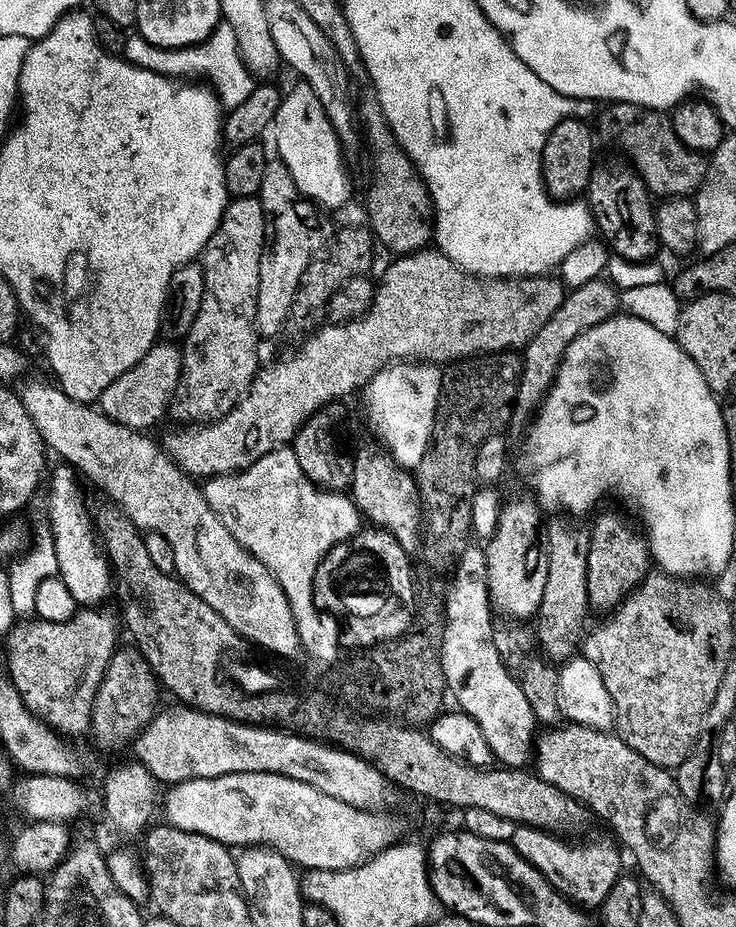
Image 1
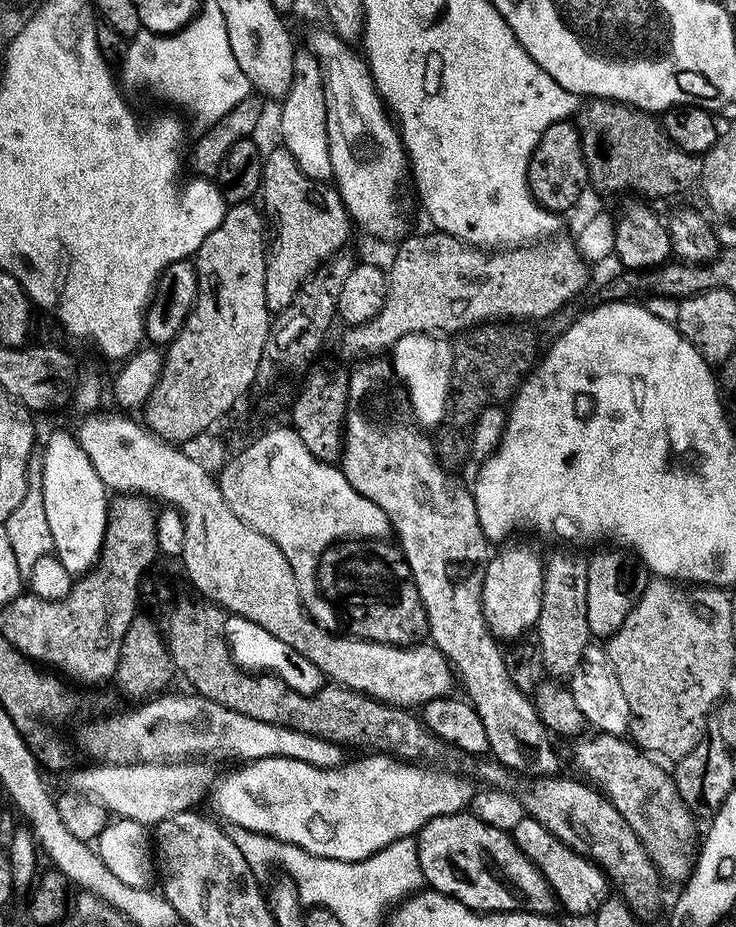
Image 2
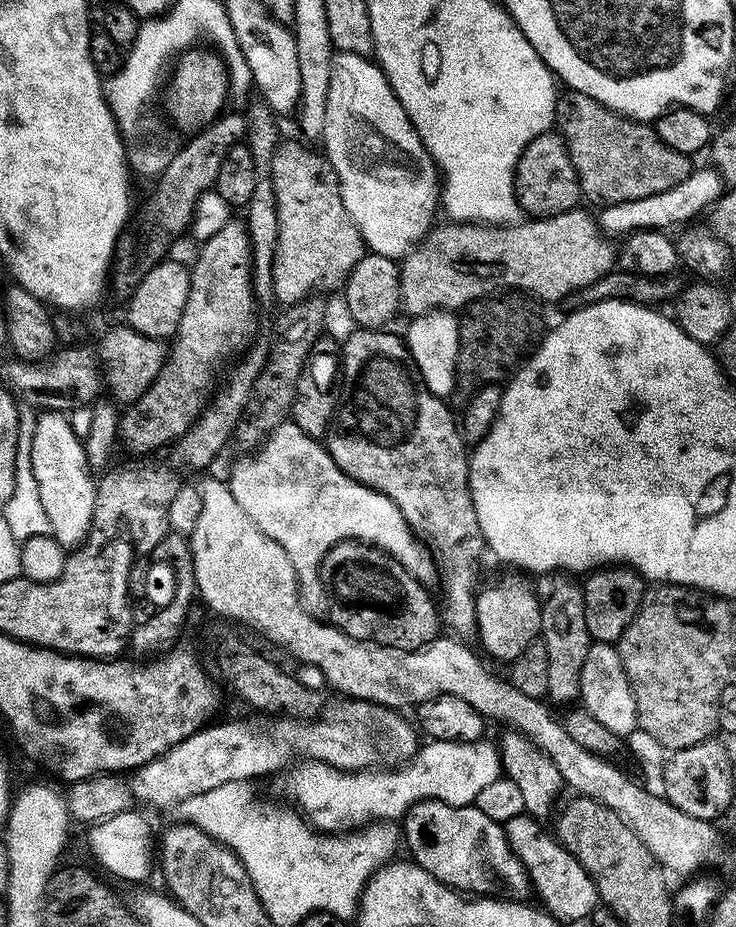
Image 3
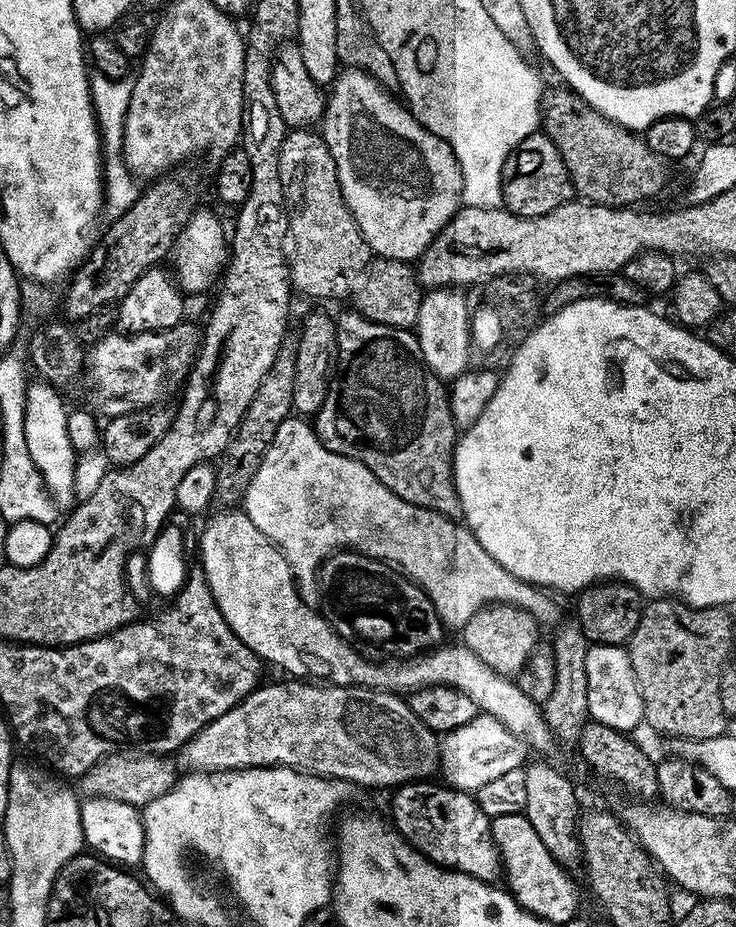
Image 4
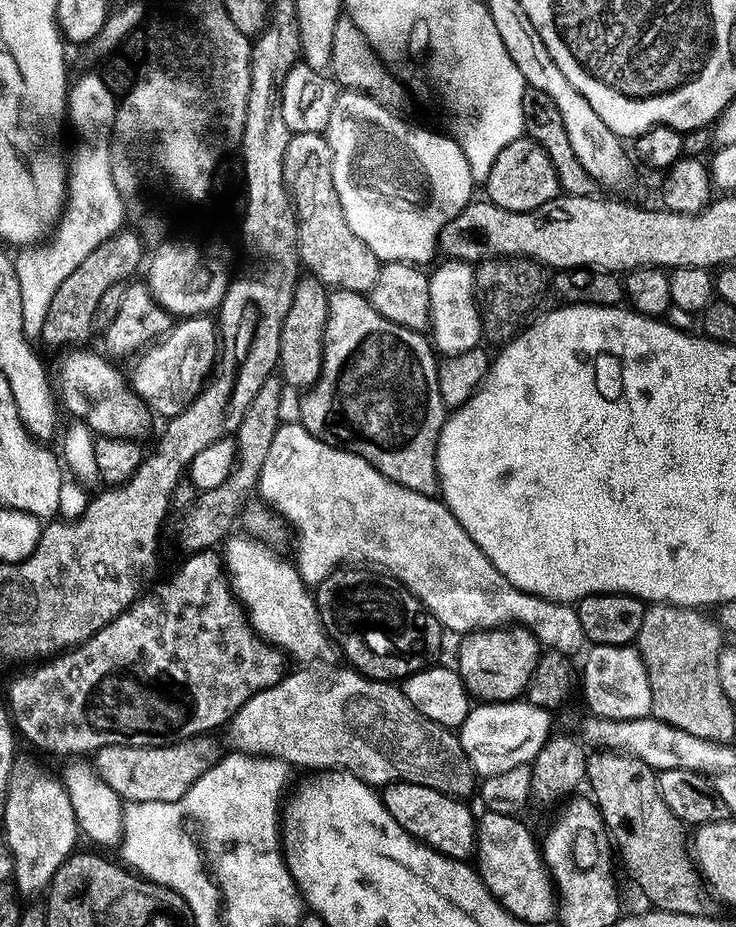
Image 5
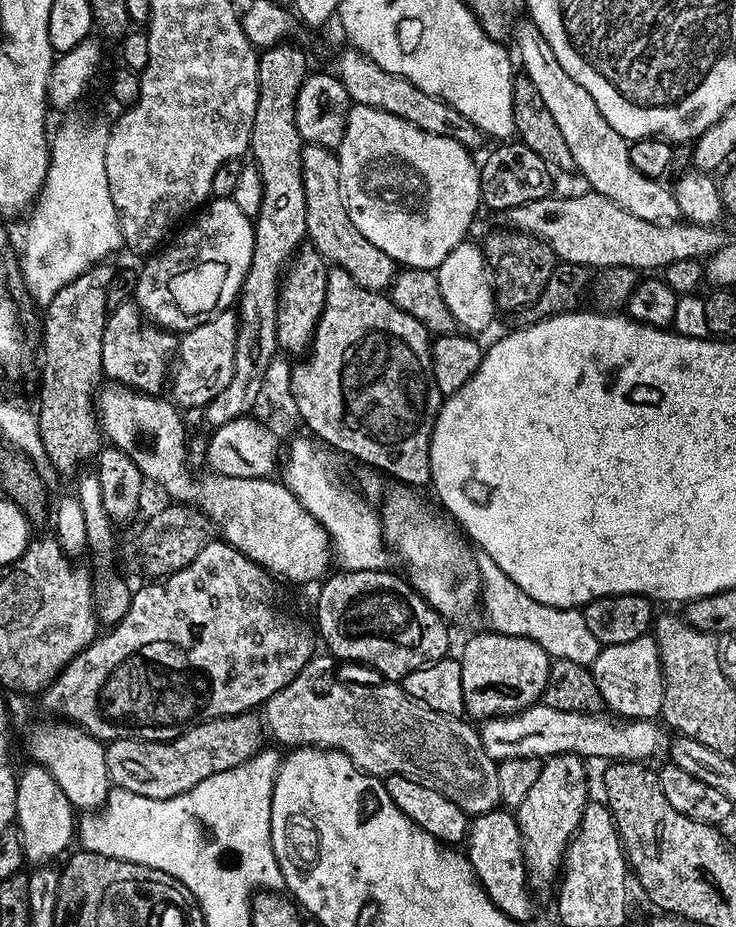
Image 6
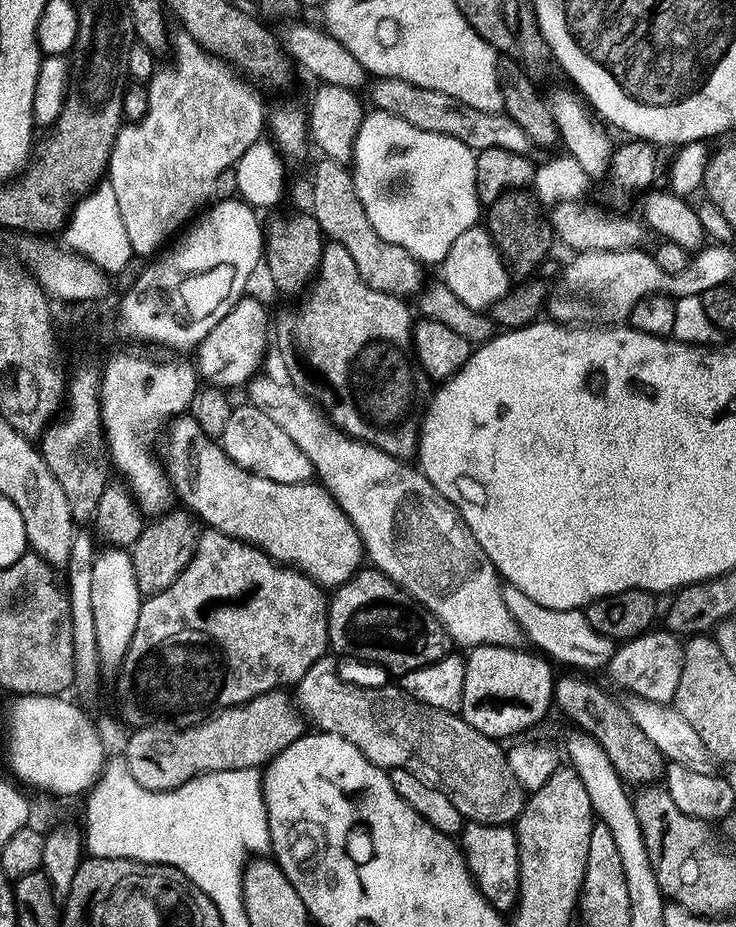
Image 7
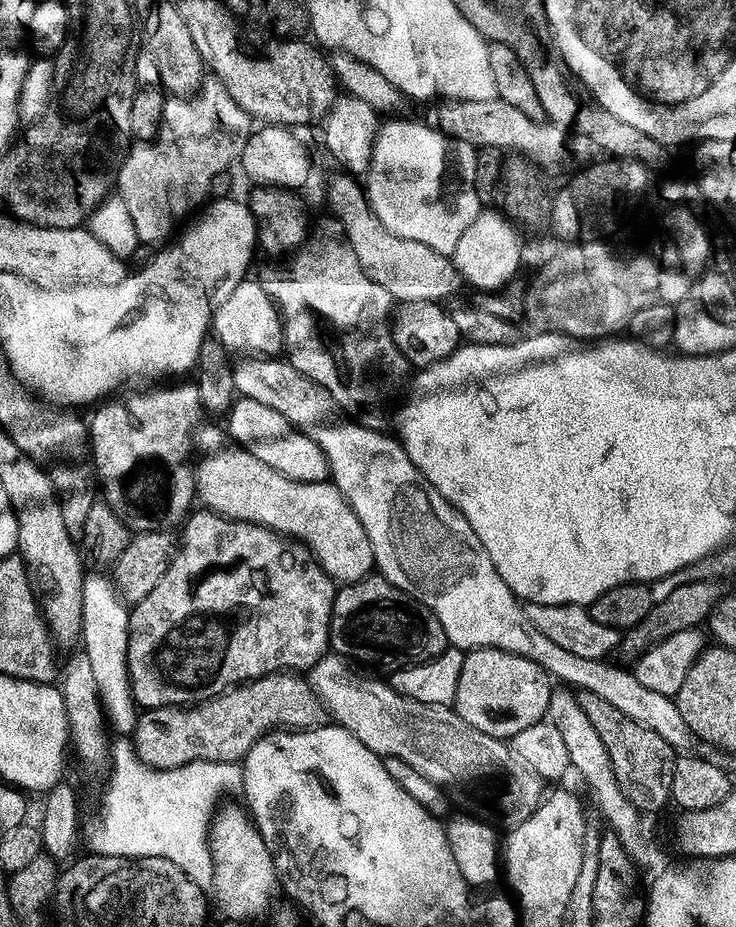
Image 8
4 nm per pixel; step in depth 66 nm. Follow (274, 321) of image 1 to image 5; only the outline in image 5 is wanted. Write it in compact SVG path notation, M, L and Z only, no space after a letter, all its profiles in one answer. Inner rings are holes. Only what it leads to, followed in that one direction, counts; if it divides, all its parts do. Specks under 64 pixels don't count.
M293 132L288 137L286 158L284 159L284 178L288 181L288 191L296 210L296 251L300 254L301 265L307 275L320 280L332 290L345 292L363 292L368 294L378 278L381 261L369 250L366 242L346 226L346 218L342 214L342 206L334 190L334 174L332 173L332 151L327 135L318 132Z

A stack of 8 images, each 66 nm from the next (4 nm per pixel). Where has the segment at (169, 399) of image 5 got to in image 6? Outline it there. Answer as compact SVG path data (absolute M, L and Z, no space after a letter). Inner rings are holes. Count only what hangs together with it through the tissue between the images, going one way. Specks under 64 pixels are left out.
M235 311L220 312L202 326L183 333L178 340L178 355L170 376L171 399L181 409L203 409L214 398L218 398L226 386L230 386L236 373L237 359L238 316Z

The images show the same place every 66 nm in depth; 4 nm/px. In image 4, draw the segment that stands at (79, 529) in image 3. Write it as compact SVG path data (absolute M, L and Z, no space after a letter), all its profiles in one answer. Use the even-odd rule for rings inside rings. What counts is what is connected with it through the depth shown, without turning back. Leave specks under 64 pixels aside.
M47 382L29 383L25 398L26 447L57 509L68 510L74 504L74 474L78 453L70 442L67 430L69 405L64 405L63 398L56 392L59 391Z

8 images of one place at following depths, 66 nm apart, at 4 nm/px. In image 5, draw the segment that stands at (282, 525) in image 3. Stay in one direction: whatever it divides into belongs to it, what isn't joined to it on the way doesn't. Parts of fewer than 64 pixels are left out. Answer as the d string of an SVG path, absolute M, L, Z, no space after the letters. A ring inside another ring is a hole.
M288 422L281 423L280 428L274 434L274 442L270 442L270 454L266 454L266 462L260 471L258 496L269 509L275 510L281 517L284 515L292 523L292 528L296 531L296 556L294 555L294 563L296 569L300 572L301 580L309 586L322 583L335 568L339 568L341 565L371 566L373 569L394 577L399 584L407 586L423 602L428 612L434 614L434 618L440 623L441 629L448 631L449 628L450 631L456 632L455 634L463 634L466 632L475 632L481 628L519 626L530 630L537 642L545 649L558 648L565 654L573 654L572 652L578 651L580 647L585 647L586 641L584 631L582 630L582 622L578 622L578 614L575 607L568 602L544 600L541 596L535 596L511 584L490 562L490 558L486 558L486 554L482 554L482 550L476 545L474 538L470 538L470 534L466 534L462 522L458 522L458 518L454 518L454 514L446 507L443 499L436 496L418 494L406 486L396 484L390 478L383 476L370 462L366 462L366 458L349 452L347 448L337 446L327 439L310 434L304 429L304 425L299 422L293 422L293 424L288 424Z

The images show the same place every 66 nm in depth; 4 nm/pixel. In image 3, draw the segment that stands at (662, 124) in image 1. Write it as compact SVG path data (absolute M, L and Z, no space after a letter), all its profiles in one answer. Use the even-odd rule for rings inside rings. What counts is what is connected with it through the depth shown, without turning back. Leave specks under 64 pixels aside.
M561 99L559 101L556 124L568 144L568 153L572 155L580 190L585 201L593 200L598 204L597 206L605 206L632 199L647 198L650 195L670 190L672 186L685 181L692 173L693 161L687 156L678 154L678 150L670 150L670 146L666 146L662 138L658 138L655 127L651 123L623 116L621 112L615 112L614 109L608 108L597 100L572 99L576 100Z

